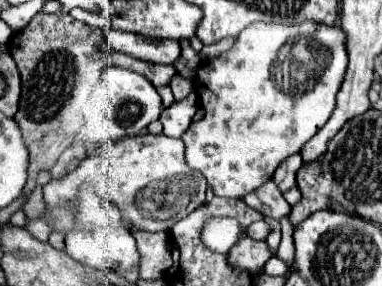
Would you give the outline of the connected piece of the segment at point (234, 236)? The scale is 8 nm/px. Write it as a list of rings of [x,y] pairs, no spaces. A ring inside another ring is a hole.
[[[212,216],[212,218],[206,218],[202,240],[204,240],[204,246],[208,246],[208,250],[216,254],[228,254],[232,246],[236,246],[238,240],[242,238],[242,232],[244,228],[238,222],[234,222],[234,218]]]

